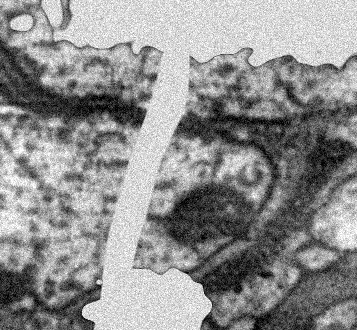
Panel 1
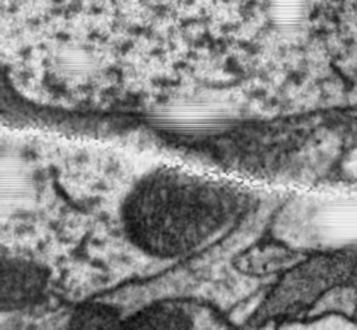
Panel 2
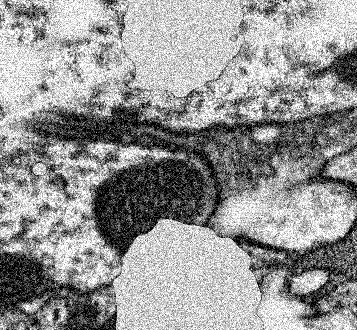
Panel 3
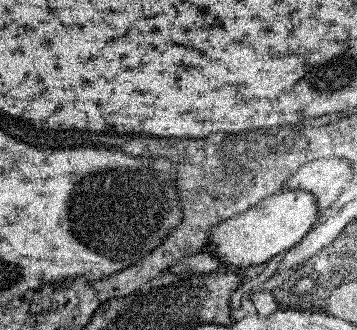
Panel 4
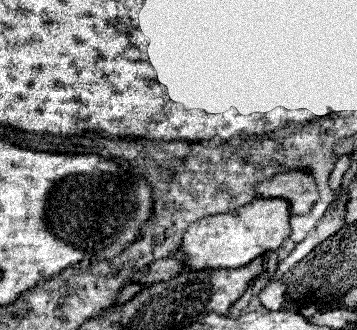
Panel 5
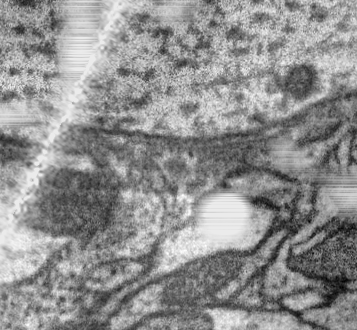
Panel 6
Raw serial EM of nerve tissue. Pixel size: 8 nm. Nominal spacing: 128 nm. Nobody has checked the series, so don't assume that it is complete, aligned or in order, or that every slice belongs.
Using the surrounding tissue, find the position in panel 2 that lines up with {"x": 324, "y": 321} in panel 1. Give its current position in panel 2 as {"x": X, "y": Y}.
{"x": 311, "y": 318}

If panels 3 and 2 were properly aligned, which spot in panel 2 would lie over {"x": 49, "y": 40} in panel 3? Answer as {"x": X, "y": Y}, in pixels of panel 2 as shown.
{"x": 48, "y": 37}

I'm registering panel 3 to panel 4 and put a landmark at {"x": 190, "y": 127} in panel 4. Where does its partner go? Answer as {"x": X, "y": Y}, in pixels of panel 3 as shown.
{"x": 196, "y": 125}

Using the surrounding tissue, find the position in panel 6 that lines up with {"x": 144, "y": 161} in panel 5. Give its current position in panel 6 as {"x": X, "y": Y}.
{"x": 148, "y": 153}

